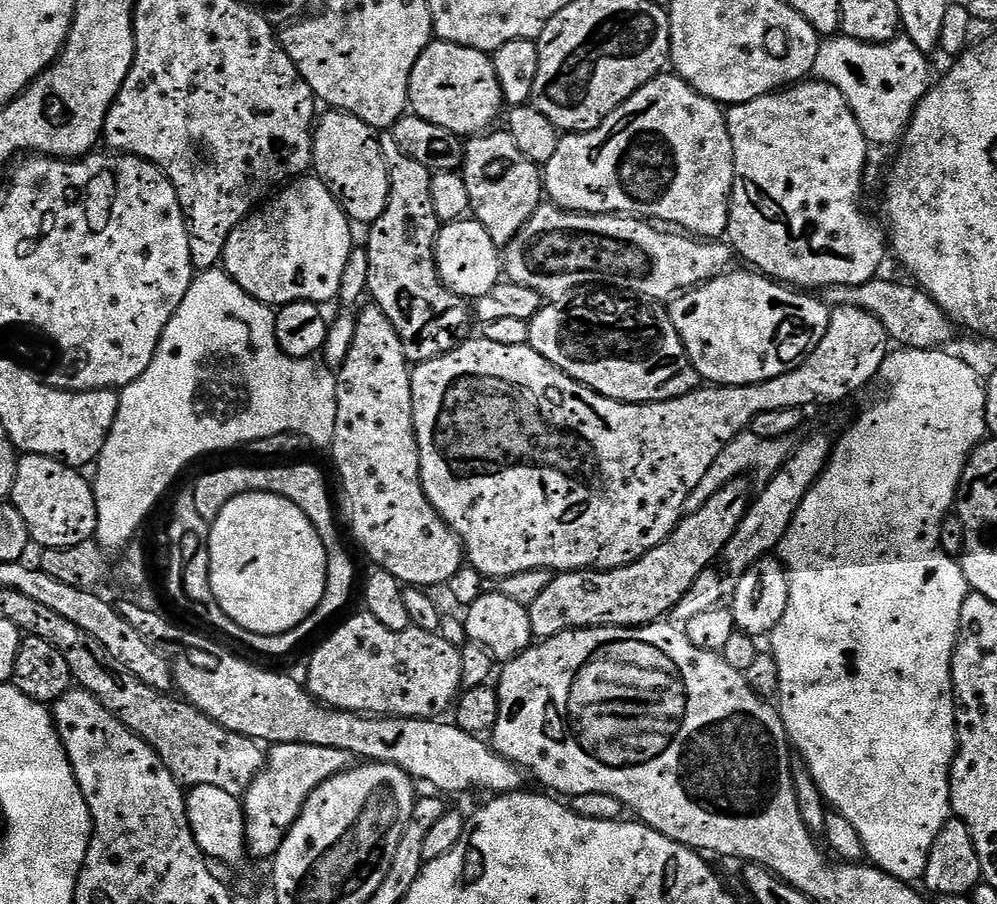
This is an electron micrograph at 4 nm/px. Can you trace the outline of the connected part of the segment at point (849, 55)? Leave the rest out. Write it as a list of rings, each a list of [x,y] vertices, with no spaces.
[[[838,34],[821,41],[812,74],[815,79],[841,90],[871,145],[894,146],[903,139],[920,100],[931,85],[928,60],[905,36],[888,43],[866,44]]]

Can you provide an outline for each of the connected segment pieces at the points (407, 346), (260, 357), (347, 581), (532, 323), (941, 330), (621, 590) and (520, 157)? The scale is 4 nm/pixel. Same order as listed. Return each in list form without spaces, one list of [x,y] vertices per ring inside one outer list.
[[[381,131],[378,139],[388,171],[388,201],[382,218],[375,220],[367,229],[366,247],[370,258],[367,295],[370,300],[372,296],[371,303],[380,308],[386,318],[390,318],[404,347],[405,358],[413,365],[418,365],[454,350],[469,335],[468,327],[474,324],[474,312],[465,297],[455,296],[442,283],[436,269],[436,235],[440,232],[442,223],[434,212],[431,194],[433,171],[403,153],[391,131]]]
[[[223,267],[203,269],[199,274],[193,275],[192,285],[190,290],[186,290],[186,298],[182,298],[182,306],[178,306],[178,310],[174,310],[174,318],[170,318],[170,322],[166,322],[166,330],[162,330],[162,338],[158,342],[158,350],[154,350],[154,358],[150,362],[150,366],[146,366],[146,374],[142,374],[142,378],[138,378],[134,382],[130,382],[126,387],[119,389],[118,395],[120,405],[118,406],[118,414],[114,418],[114,426],[110,430],[110,434],[104,443],[104,449],[100,452],[99,460],[95,461],[94,469],[96,468],[96,480],[94,479],[94,491],[96,494],[96,535],[94,537],[97,544],[105,550],[117,548],[123,550],[133,543],[136,531],[144,524],[144,519],[152,512],[152,507],[160,500],[160,495],[171,486],[176,480],[176,475],[187,466],[191,460],[199,461],[201,458],[207,457],[209,454],[218,454],[214,452],[224,452],[227,448],[236,448],[239,444],[252,444],[255,440],[268,440],[271,436],[284,436],[287,432],[297,432],[300,436],[305,436],[312,444],[317,444],[318,447],[327,449],[334,438],[334,422],[336,421],[336,378],[335,375],[327,367],[320,366],[316,369],[315,359],[296,360],[293,356],[287,356],[282,350],[282,346],[278,346],[278,338],[276,337],[276,312],[269,305],[263,304],[260,300],[254,299],[250,294],[246,294],[246,290],[242,290],[242,286],[238,286],[238,282],[234,282],[234,278],[230,278]]]
[[[276,464],[273,468],[261,467],[259,471],[264,477],[264,492],[278,494],[282,498],[294,502],[294,506],[298,506],[298,510],[302,510],[302,514],[306,514],[306,518],[310,518],[314,530],[318,530],[318,534],[322,538],[324,549],[328,555],[326,590],[322,602],[298,627],[288,631],[288,640],[292,640],[294,647],[299,649],[305,643],[300,639],[300,636],[308,640],[304,632],[311,637],[317,631],[316,627],[319,624],[326,623],[335,612],[340,612],[347,606],[348,599],[352,596],[352,587],[355,584],[357,587],[358,584],[356,564],[352,561],[351,554],[344,549],[343,542],[340,541],[340,532],[336,529],[336,516],[332,513],[332,496],[328,493],[328,480],[324,477],[322,469],[315,468],[312,464]]]
[[[612,294],[604,308],[563,308],[564,306],[560,302],[545,303],[540,313],[528,321],[528,344],[554,366],[558,366],[568,376],[573,376],[580,384],[592,388],[598,395],[621,400],[623,404],[657,404],[685,396],[701,387],[700,375],[694,370],[682,338],[678,330],[674,330],[674,322],[663,303]]]
[[[877,278],[858,286],[830,286],[823,289],[822,299],[829,309],[866,310],[874,318],[878,318],[878,322],[882,322],[889,341],[896,343],[897,340],[900,348],[943,349],[947,345],[944,343],[952,336],[953,325],[927,292],[918,290],[915,283],[907,283],[895,284],[892,280]]]
[[[741,478],[722,486],[722,490],[714,493],[696,512],[688,512],[680,521],[680,525],[661,544],[654,546],[634,564],[627,564],[609,572],[589,570],[553,575],[546,590],[542,591],[532,604],[527,605],[533,637],[548,640],[572,628],[638,628],[641,624],[655,624],[663,621],[671,613],[678,598],[682,598],[682,594],[686,594],[690,586],[694,586],[694,578],[698,578],[702,570],[711,568],[717,563],[718,557],[730,542],[730,538],[738,530],[754,496],[754,492],[748,489],[747,483],[749,483],[747,479]]]
[[[507,130],[489,131],[487,134],[473,136],[463,145],[464,158],[462,165],[462,175],[465,180],[467,193],[469,194],[469,206],[471,215],[490,234],[490,238],[497,246],[503,246],[510,243],[526,226],[526,222],[533,214],[540,209],[542,203],[542,172],[514,142],[514,138]]]

